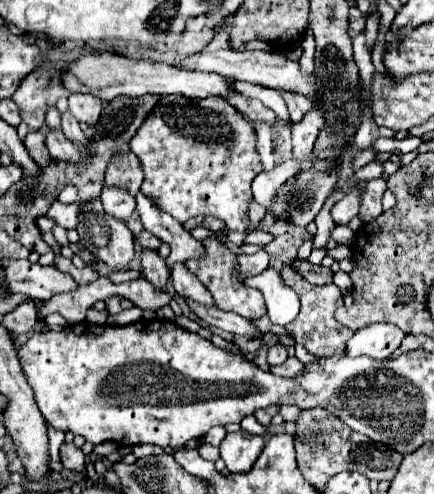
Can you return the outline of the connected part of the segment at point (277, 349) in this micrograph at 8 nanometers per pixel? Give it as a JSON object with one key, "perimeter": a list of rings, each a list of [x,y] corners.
{"perimeter":[[[276,344],[268,350],[268,364],[274,366],[274,364],[284,364],[288,358],[288,350],[282,346],[282,344]]]}

